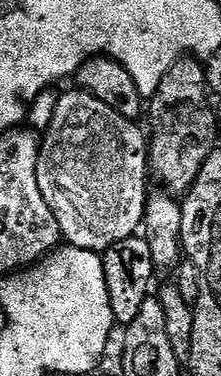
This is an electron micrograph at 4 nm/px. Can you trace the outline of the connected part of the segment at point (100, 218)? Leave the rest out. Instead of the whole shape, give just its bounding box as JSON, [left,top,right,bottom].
[37,88,149,253]

